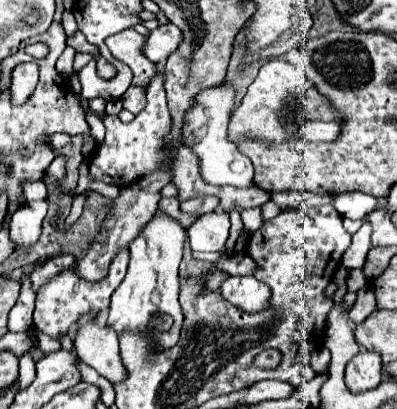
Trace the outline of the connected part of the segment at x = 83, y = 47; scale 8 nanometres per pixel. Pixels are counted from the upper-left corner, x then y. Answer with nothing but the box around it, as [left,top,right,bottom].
[68,32,100,58]

